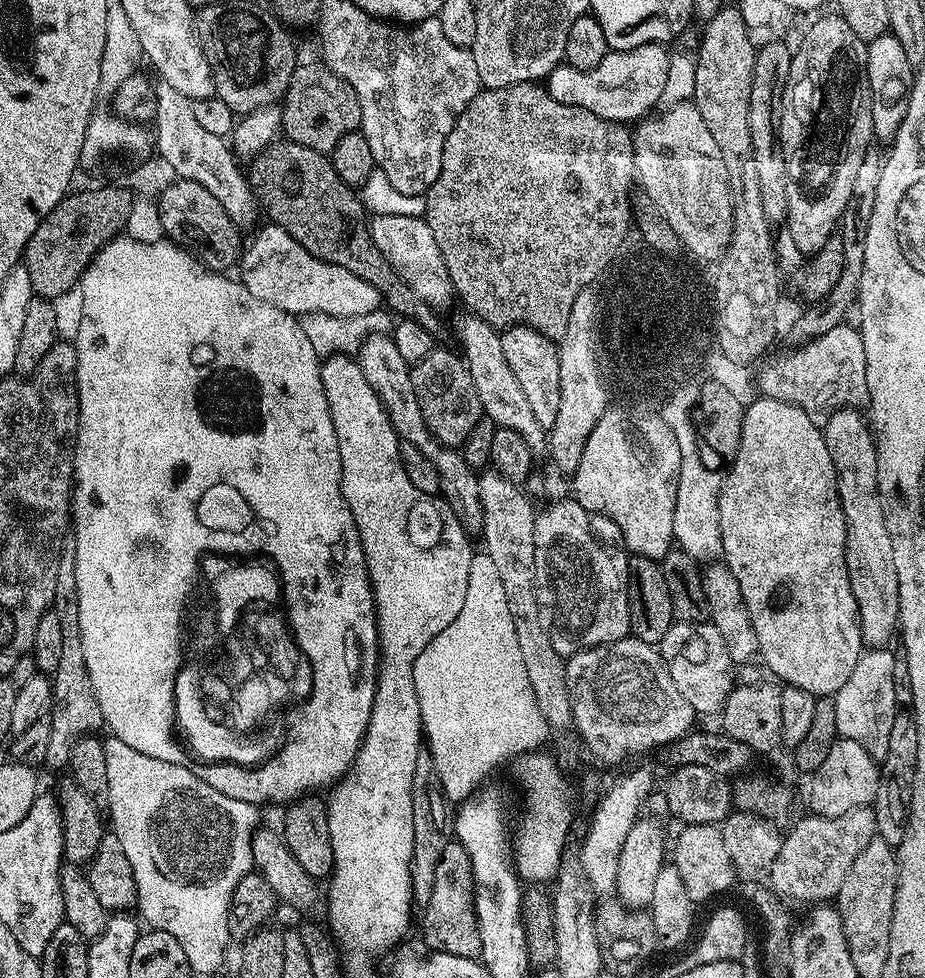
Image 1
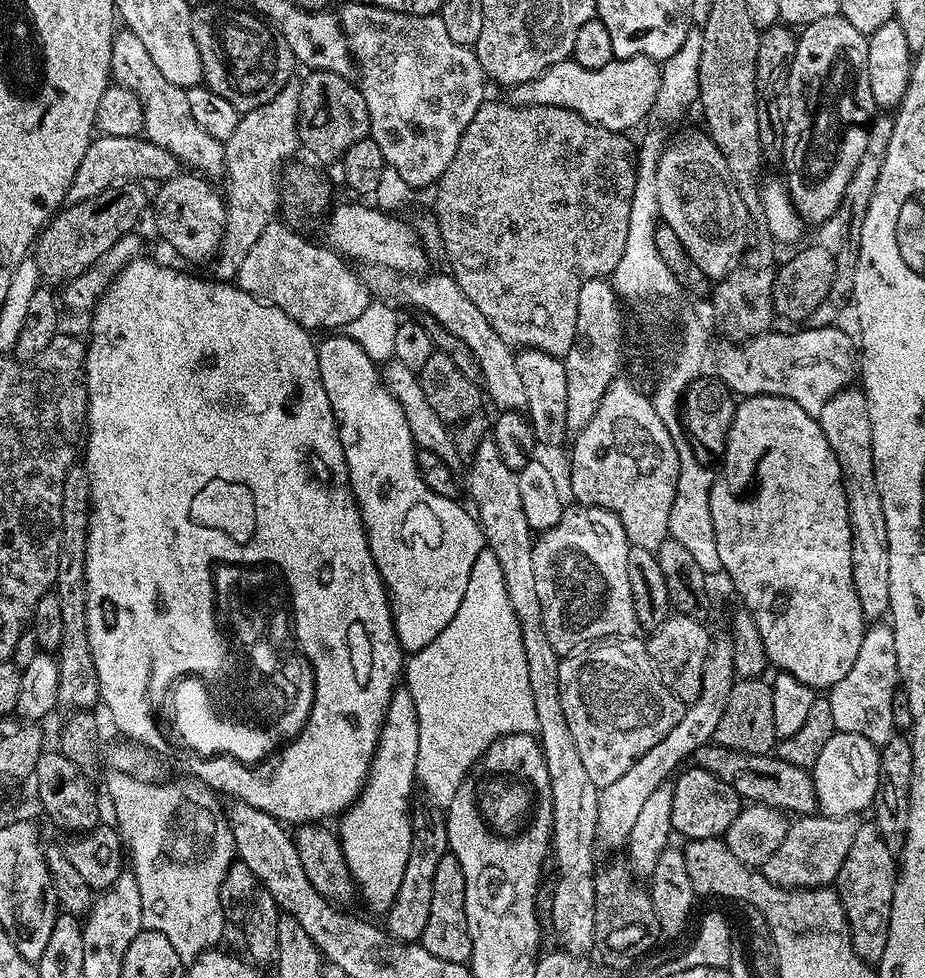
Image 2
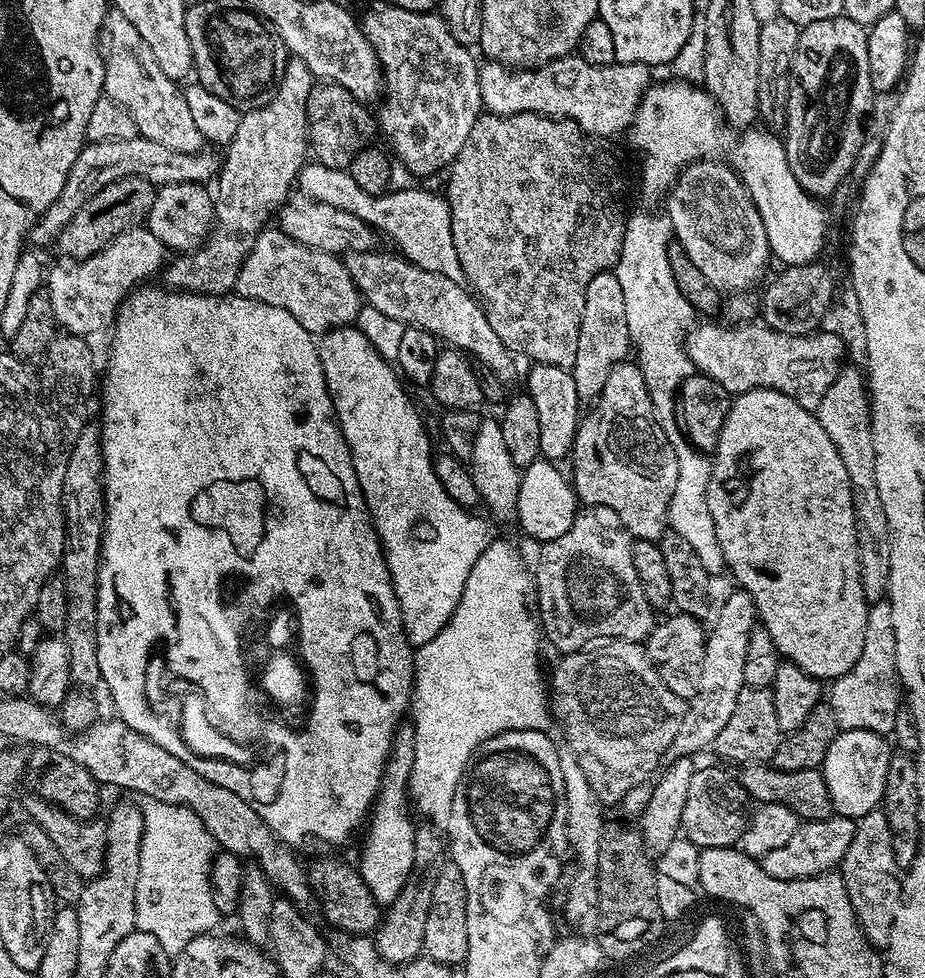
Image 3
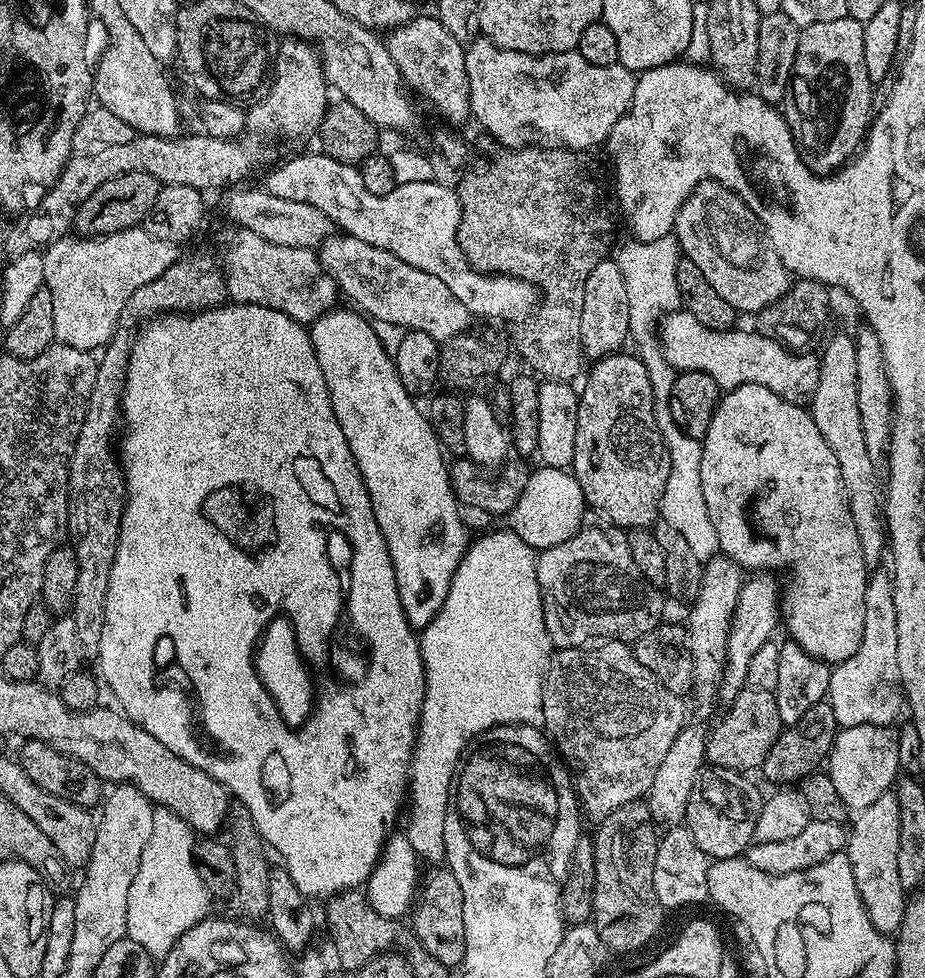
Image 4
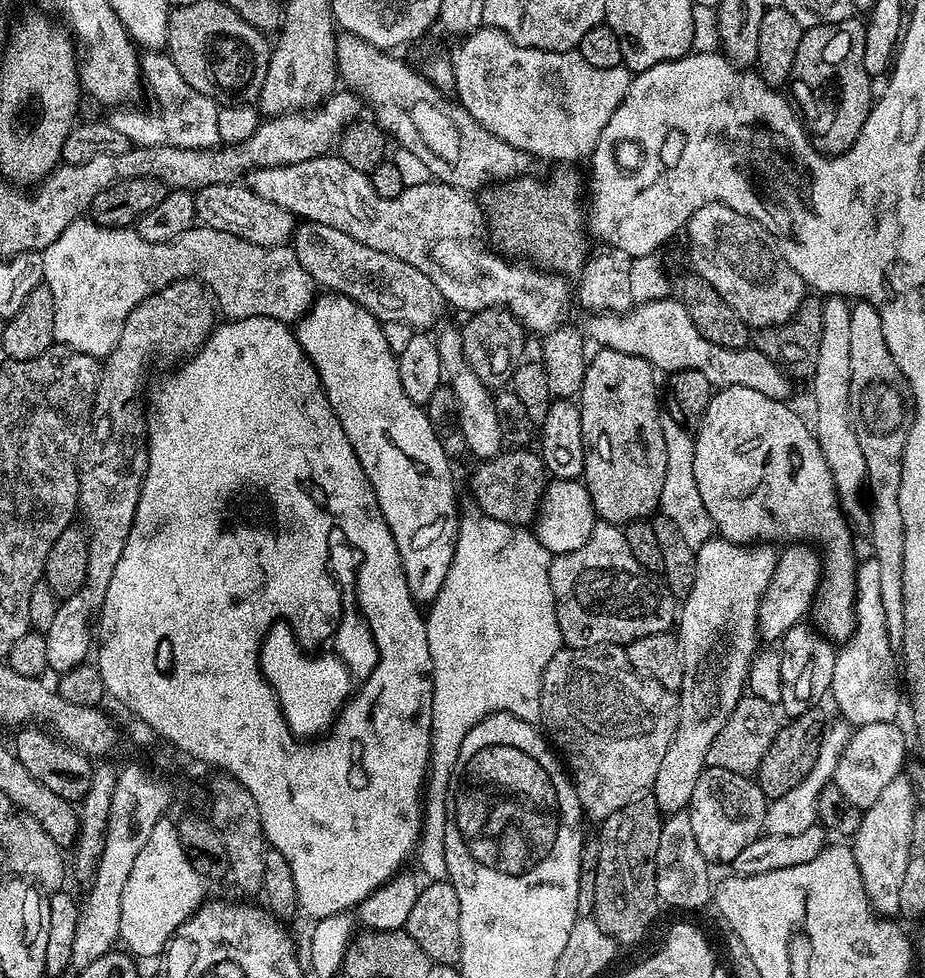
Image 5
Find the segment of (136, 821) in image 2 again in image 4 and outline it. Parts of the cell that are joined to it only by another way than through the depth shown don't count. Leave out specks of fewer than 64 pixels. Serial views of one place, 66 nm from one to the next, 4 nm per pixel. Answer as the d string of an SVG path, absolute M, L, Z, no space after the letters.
M156 808L154 830L150 834L150 842L146 842L146 850L142 850L138 874L134 874L134 886L130 886L126 904L127 939L135 942L139 948L144 949L145 953L153 958L167 956L170 949L178 942L178 938L186 934L186 930L194 927L199 920L209 919L210 897L200 877L196 856L197 847L197 837L185 820L178 818L168 808Z

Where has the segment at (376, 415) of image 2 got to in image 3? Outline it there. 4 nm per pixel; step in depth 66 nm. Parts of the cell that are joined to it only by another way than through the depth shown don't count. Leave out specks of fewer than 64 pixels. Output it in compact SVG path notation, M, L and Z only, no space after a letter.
M345 326L342 328L334 328L330 332L323 333L323 335L319 337L318 347L320 349L322 370L326 378L326 386L328 387L330 398L332 399L332 405L336 411L335 419L340 424L340 429L344 435L344 441L348 447L348 453L354 462L354 474L360 483L360 489L364 495L368 513L372 515L372 524L376 527L377 534L380 535L380 545L384 551L386 566L390 570L390 578L392 579L392 589L398 598L398 606L402 614L404 635L408 637L408 641L414 646L425 644L433 640L435 636L444 629L446 622L450 622L450 618L454 614L454 610L462 598L462 590L466 590L466 578L470 578L470 570L474 566L474 562L478 562L478 554L482 554L482 550L486 550L486 546L492 544L493 537L482 530L483 515L473 514L469 509L462 507L458 502L454 502L454 498L450 498L450 494L446 494L446 490L442 490L442 482L438 482L438 474L436 473L432 444L428 441L427 430L424 429L424 420L416 413L416 408L412 405L411 398L404 393L403 386L405 387L405 385L402 383L397 369L393 367L389 361L379 356L379 351L371 344L370 339L366 338L365 334L363 334L358 327Z

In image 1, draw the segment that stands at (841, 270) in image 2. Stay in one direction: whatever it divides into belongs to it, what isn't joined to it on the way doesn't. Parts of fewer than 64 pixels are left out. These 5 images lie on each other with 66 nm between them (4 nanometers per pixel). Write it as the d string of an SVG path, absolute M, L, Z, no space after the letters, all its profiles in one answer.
M867 155L862 158L862 167L858 170L857 177L854 178L854 194L846 206L844 216L838 225L838 238L842 242L842 275L838 282L834 282L834 290L826 294L822 299L809 303L808 308L792 325L788 328L789 345L799 346L808 344L814 338L822 338L829 330L834 330L834 326L845 323L848 311L853 311L860 294L860 283L862 282L862 262L866 254L866 230L870 222L870 214L874 214L874 198L878 198L878 182L882 178L885 157Z

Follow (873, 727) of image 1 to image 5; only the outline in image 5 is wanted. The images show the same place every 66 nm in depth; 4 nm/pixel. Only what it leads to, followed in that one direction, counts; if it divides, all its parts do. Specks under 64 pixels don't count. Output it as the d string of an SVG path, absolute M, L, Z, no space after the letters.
M874 558L861 559L856 570L856 629L852 637L839 645L834 662L834 678L830 700L836 703L841 717L853 726L870 722L893 722L900 712L902 680L898 675L898 658L892 654L894 642L886 628L886 609L882 606L880 563Z

